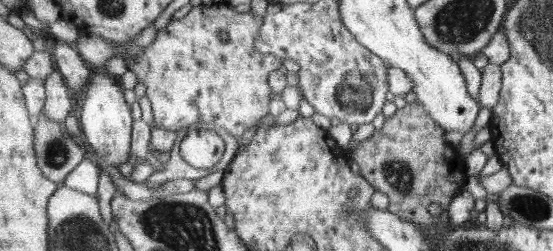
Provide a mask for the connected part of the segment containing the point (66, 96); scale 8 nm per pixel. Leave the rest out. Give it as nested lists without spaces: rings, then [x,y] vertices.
[[[59,70],[47,76],[45,83],[47,89],[47,101],[44,107],[44,113],[47,118],[55,122],[64,123],[67,115],[74,110],[74,99],[66,79]]]

